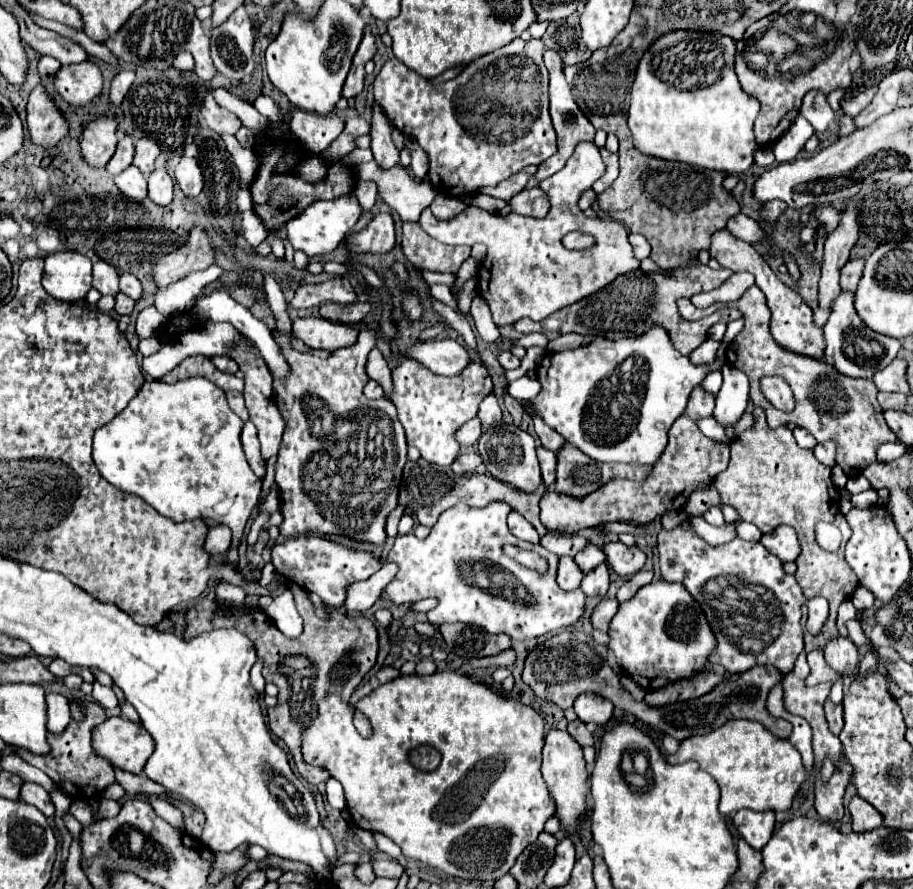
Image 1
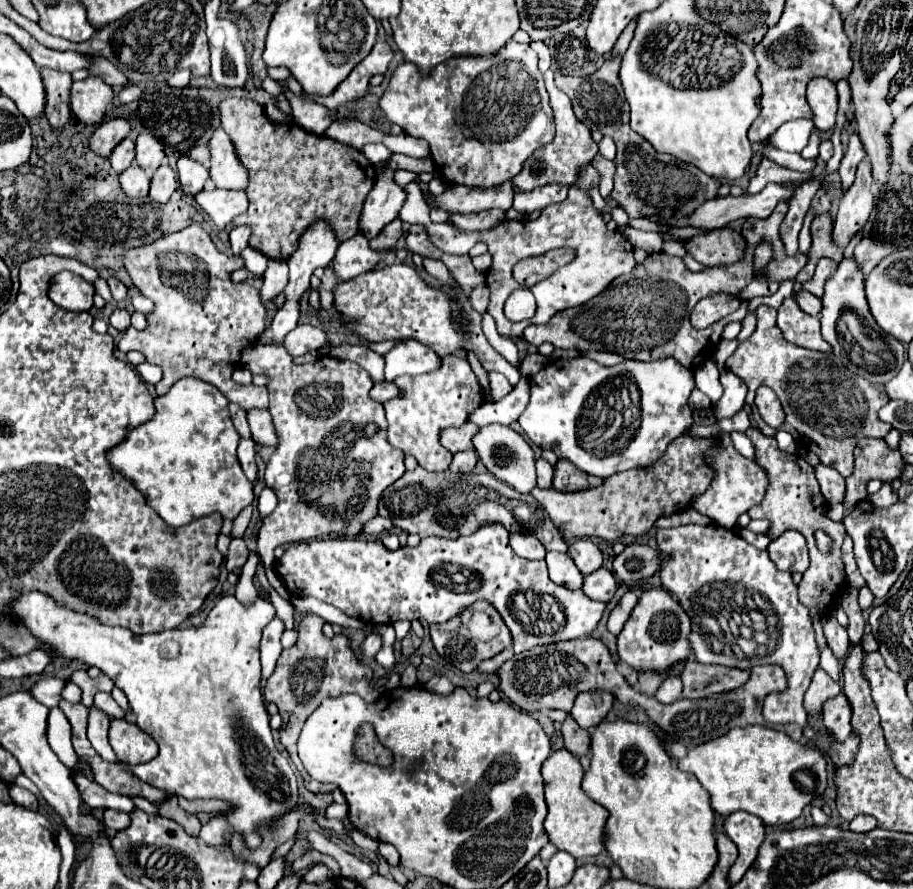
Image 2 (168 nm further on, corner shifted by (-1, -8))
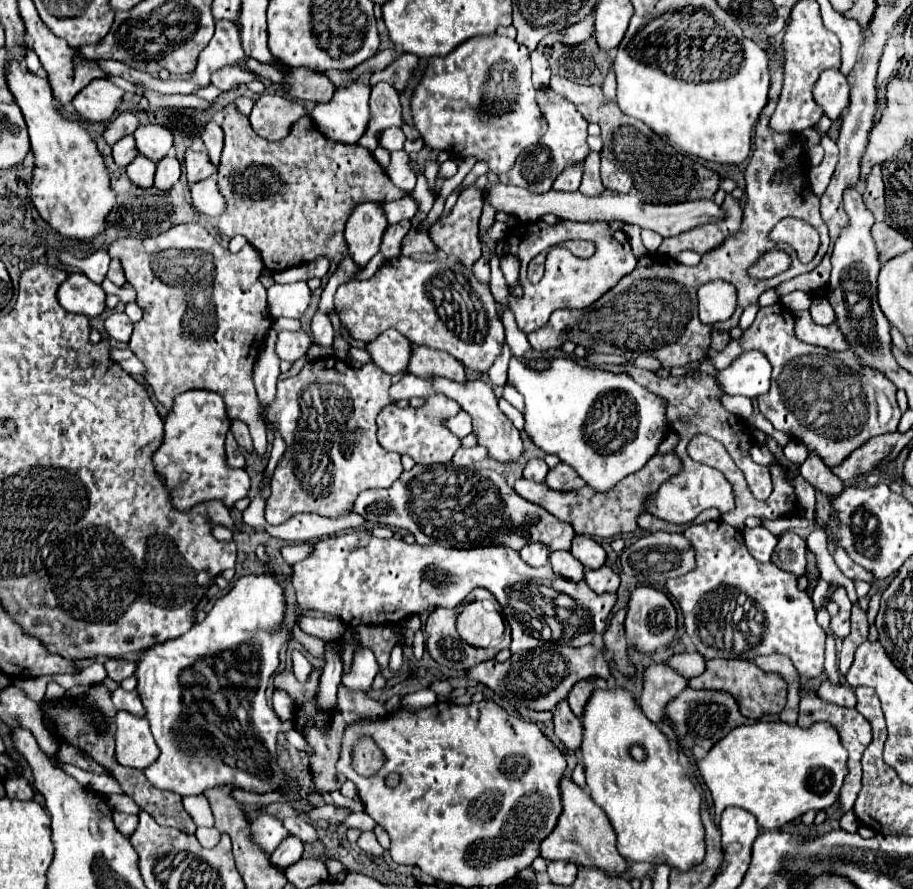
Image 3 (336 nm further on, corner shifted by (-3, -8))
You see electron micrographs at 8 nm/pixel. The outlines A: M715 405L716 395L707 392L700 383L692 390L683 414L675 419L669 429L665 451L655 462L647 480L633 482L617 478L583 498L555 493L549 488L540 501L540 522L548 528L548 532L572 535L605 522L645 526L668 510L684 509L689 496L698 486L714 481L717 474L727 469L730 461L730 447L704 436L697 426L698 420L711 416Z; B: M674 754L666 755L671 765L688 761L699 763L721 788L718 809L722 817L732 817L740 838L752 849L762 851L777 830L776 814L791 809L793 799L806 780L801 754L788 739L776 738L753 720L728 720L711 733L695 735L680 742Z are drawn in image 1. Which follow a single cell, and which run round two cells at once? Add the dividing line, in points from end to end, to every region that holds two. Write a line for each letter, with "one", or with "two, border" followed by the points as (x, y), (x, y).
A: one
B: two, border (776, 813), (770, 809), (754, 811), (749, 808), (741, 808), (731, 816)

